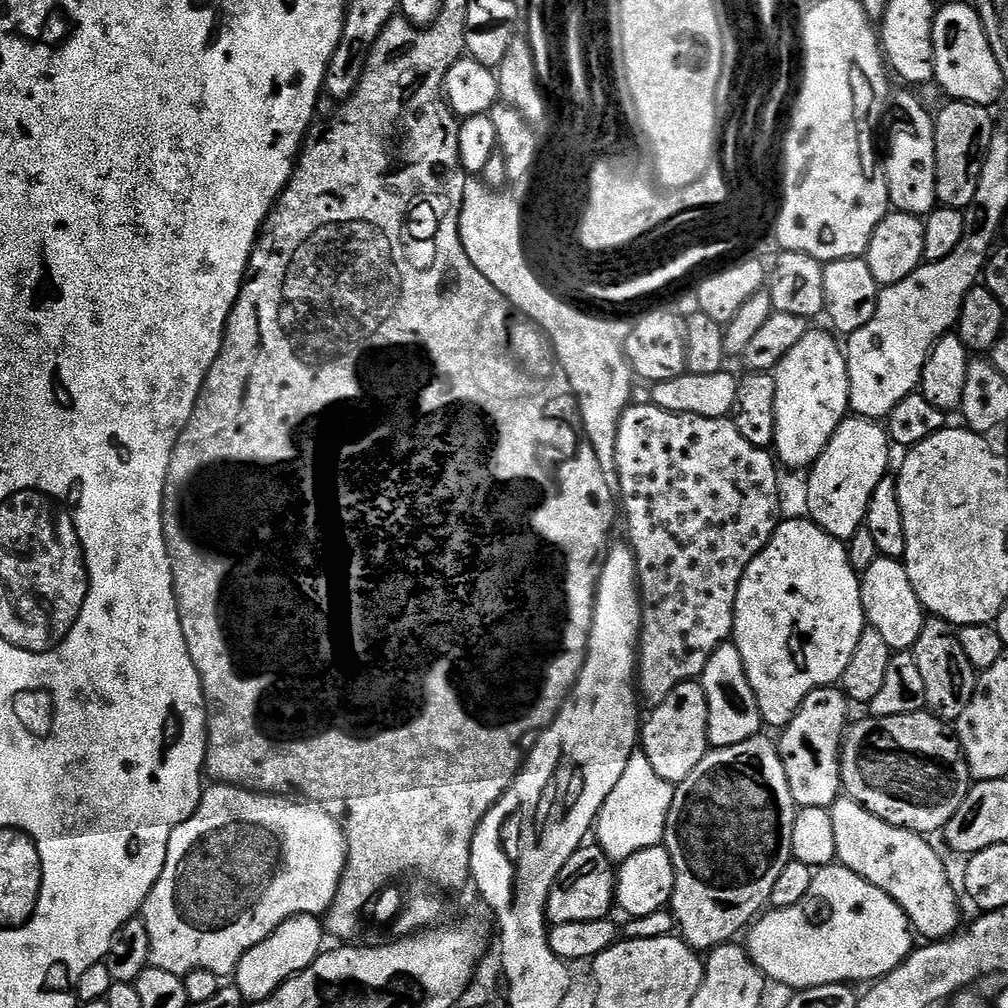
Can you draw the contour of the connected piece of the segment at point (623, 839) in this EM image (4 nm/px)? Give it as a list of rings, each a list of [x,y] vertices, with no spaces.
[[[643,750],[632,752],[622,778],[618,778],[618,786],[610,790],[606,802],[596,815],[595,843],[613,862],[629,860],[647,848],[661,847],[675,793],[675,787],[670,782],[658,778],[654,766],[650,766],[650,758],[646,758]]]

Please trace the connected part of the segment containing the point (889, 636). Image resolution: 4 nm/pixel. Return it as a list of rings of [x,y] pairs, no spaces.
[[[877,555],[876,560],[870,562],[870,566],[860,576],[860,597],[867,627],[878,630],[886,646],[894,650],[915,649],[918,634],[922,634],[926,609],[920,603],[901,561],[892,560],[889,556]]]

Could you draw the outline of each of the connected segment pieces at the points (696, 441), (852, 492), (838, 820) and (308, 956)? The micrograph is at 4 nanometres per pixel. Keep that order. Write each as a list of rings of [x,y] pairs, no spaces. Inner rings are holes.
[[[651,402],[636,403],[629,403],[618,422],[615,483],[622,501],[622,520],[628,523],[627,543],[636,557],[642,601],[638,696],[653,709],[674,686],[703,677],[712,651],[731,637],[738,586],[750,562],[776,532],[780,480],[776,477],[778,464],[773,453],[750,446],[738,434],[738,426],[731,418],[674,414]]]
[[[849,415],[840,421],[834,430],[830,442],[822,450],[822,454],[810,466],[808,476],[808,512],[813,524],[819,526],[826,534],[836,540],[847,542],[858,529],[864,527],[864,519],[868,507],[873,504],[876,487],[884,480],[888,472],[888,446],[890,447],[889,433],[883,423],[868,420],[864,416]]]
[[[847,794],[835,800],[830,811],[834,822],[836,860],[844,867],[854,870],[854,874],[866,878],[866,882],[878,886],[878,890],[890,894],[890,898],[894,898],[894,902],[902,906],[913,929],[919,935],[920,932],[924,935],[925,941],[943,940],[953,935],[961,927],[960,908],[956,905],[956,888],[952,885],[951,878],[948,877],[948,868],[944,865],[943,858],[932,849],[932,844],[928,841],[931,839],[925,838],[919,832],[899,828],[878,818]]]
[[[291,916],[274,930],[274,934],[270,934],[247,952],[242,962],[238,962],[234,986],[245,1001],[255,1002],[273,996],[291,976],[296,976],[316,961],[325,947],[324,940],[326,941],[326,929],[317,917]]]

